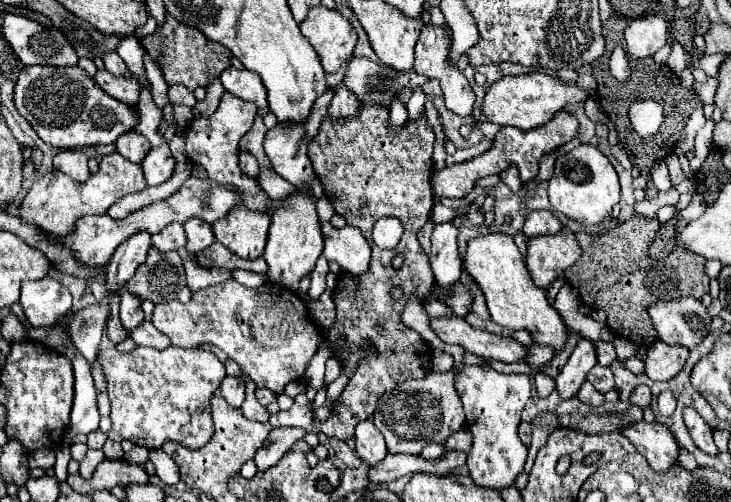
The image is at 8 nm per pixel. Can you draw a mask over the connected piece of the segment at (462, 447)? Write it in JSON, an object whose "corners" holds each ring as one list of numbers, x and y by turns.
{"corners":[[465,427,465,429,457,431,455,435,451,435,445,445,447,445,447,451,459,449,459,451,469,453,469,449,471,449,471,445,473,445,473,435,471,435,471,431]]}

